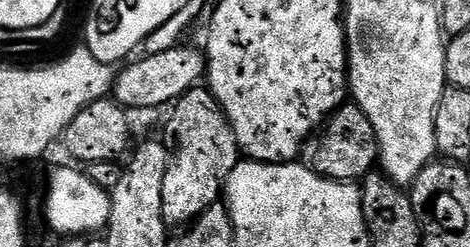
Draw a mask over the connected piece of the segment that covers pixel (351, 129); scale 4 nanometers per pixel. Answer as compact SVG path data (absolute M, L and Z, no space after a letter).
M344 105L323 124L317 137L307 140L301 155L306 166L326 179L355 181L368 174L376 166L375 134L359 107Z

